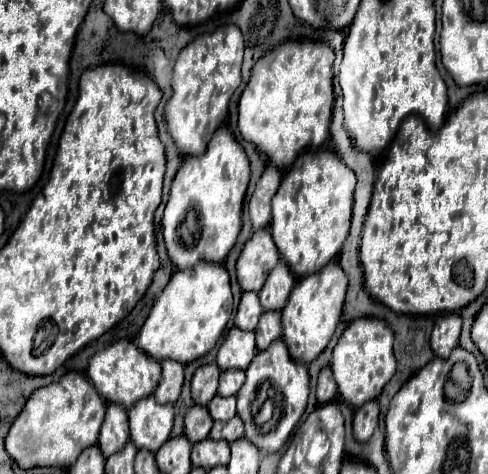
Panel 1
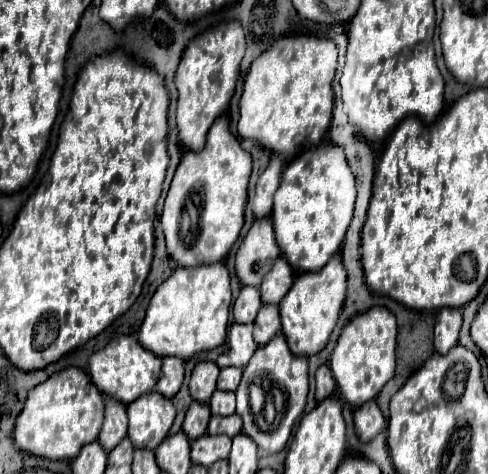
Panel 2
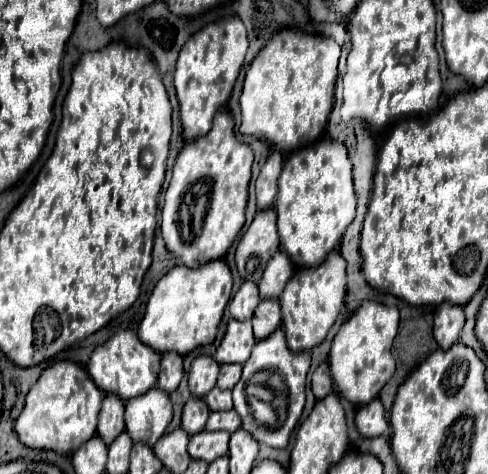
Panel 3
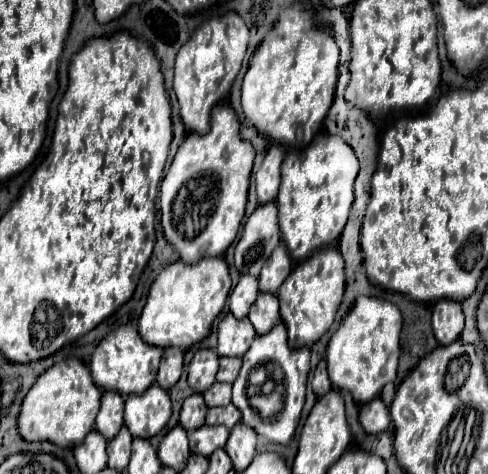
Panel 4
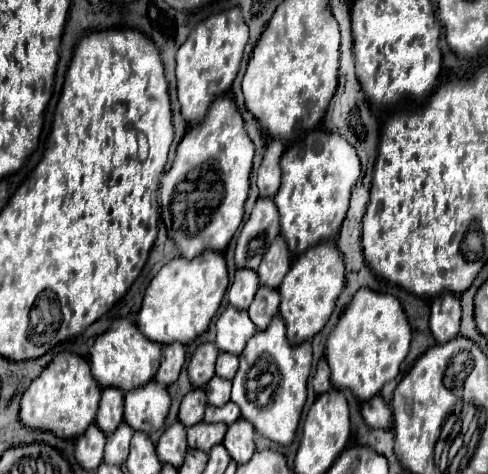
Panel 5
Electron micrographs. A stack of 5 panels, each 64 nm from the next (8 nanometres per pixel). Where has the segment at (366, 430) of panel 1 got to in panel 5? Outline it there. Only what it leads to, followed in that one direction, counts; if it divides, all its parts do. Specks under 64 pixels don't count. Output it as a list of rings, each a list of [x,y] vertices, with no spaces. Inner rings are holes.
[[[374,396],[362,404],[362,416],[370,428],[392,428],[392,412],[380,396]]]

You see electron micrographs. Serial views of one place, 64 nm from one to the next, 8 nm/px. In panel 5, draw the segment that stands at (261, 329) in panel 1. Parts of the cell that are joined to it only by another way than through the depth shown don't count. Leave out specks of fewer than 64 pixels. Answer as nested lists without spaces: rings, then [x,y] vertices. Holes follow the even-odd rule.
[[[258,288],[248,314],[252,318],[252,322],[256,324],[256,328],[266,328],[272,320],[274,314],[278,314],[278,306],[280,306],[280,294],[274,288]]]

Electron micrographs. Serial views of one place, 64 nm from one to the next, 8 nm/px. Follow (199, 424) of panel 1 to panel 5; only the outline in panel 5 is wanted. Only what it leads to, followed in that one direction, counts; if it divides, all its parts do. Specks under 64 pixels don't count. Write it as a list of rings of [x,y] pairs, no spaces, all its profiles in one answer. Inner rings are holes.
[[[192,388],[192,390],[184,396],[184,400],[182,400],[182,404],[180,404],[180,414],[178,414],[180,422],[186,424],[186,426],[198,424],[198,422],[202,420],[202,416],[204,416],[206,404],[208,404],[208,402],[206,402],[206,396],[204,396],[204,390],[202,390],[202,388]]]

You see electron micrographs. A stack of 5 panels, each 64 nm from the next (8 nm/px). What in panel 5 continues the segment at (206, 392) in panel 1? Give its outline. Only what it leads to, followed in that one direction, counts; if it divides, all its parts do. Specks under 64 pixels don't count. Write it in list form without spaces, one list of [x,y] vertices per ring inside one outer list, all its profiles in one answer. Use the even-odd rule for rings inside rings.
[[[204,342],[196,348],[188,364],[188,376],[194,388],[202,388],[214,376],[216,358],[218,358],[218,348],[212,342]]]

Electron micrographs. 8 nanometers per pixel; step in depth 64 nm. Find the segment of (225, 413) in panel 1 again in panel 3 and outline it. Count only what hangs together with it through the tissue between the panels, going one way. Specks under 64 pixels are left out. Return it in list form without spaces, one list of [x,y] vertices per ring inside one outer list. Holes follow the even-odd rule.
[[[212,388],[206,396],[204,396],[206,404],[210,406],[210,410],[228,410],[232,408],[232,394],[230,390],[222,390],[222,388]]]

